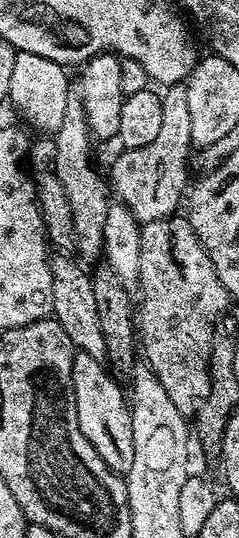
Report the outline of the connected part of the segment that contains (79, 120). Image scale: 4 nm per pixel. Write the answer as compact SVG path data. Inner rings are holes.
M70 96L67 100L67 107L64 113L63 123L60 124L58 130L53 135L56 144L56 158L54 160L53 171L60 180L60 185L64 188L67 196L68 206L72 214L72 228L74 229L74 245L73 253L76 255L79 263L85 262L97 263L103 257L102 233L104 232L104 220L108 216L108 208L111 206L111 199L106 199L108 195L108 182L105 177L98 175L98 170L94 167L94 162L90 159L90 142L92 143L92 135L90 127L86 124L86 116L82 112L82 99L78 96Z

